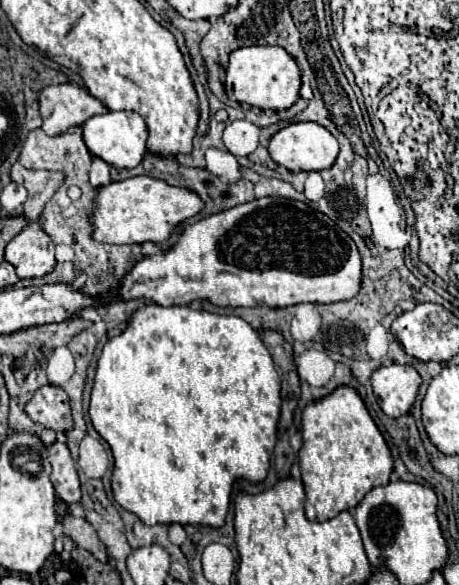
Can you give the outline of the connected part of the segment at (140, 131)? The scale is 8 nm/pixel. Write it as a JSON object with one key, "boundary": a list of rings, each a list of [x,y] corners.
{"boundary":[[[109,110],[99,116],[91,116],[83,124],[83,140],[89,152],[105,160],[107,164],[117,166],[117,168],[135,168],[147,152],[145,148],[147,126],[145,126],[145,120],[137,112],[111,112]]]}

